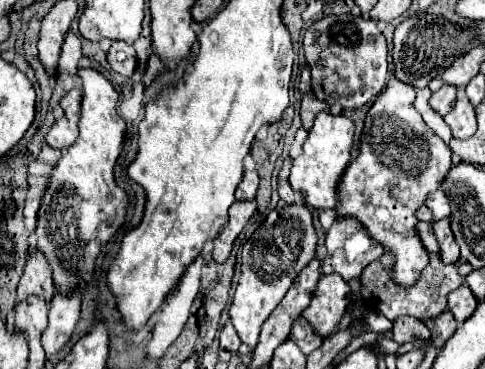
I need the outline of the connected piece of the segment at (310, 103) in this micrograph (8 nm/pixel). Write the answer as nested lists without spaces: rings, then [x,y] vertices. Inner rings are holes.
[[[313,92],[303,94],[303,102],[301,102],[301,122],[303,122],[303,128],[305,130],[311,130],[315,116],[319,112],[323,112],[323,110],[327,110],[327,104],[321,102],[321,100],[317,100],[313,96]]]

